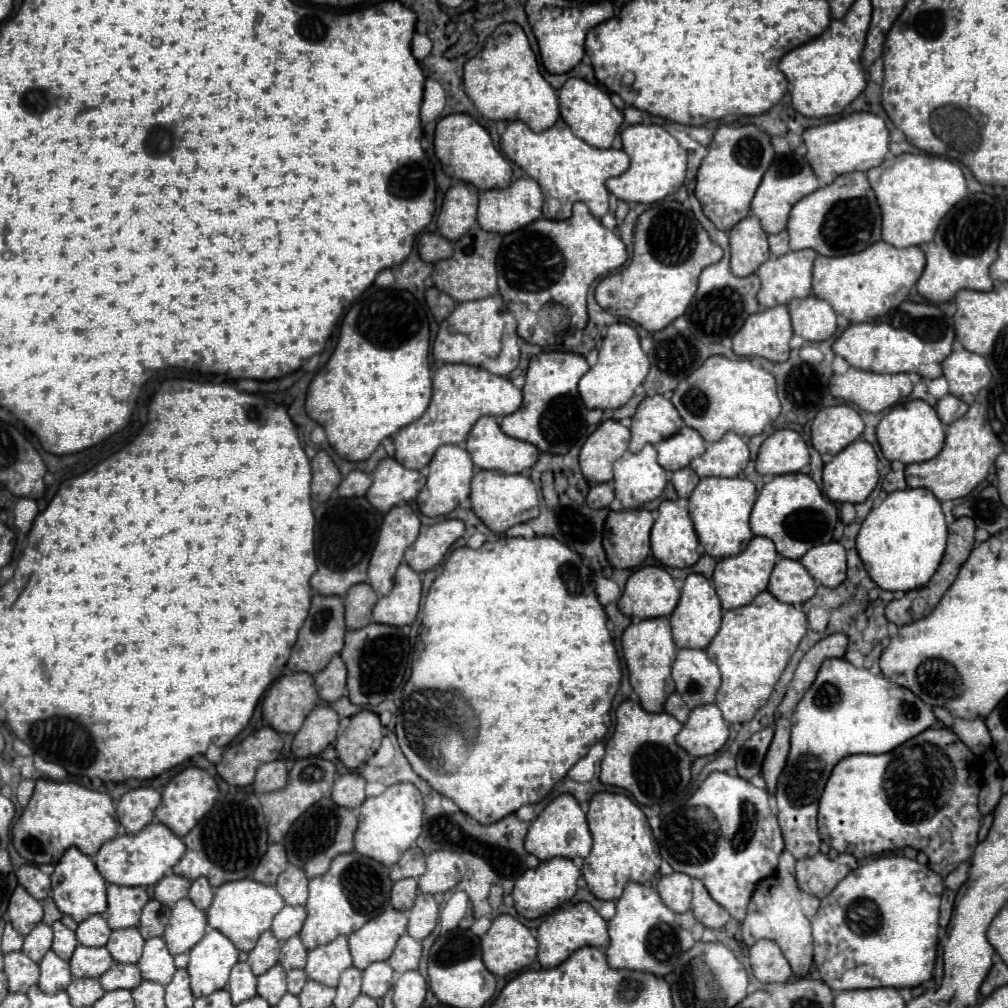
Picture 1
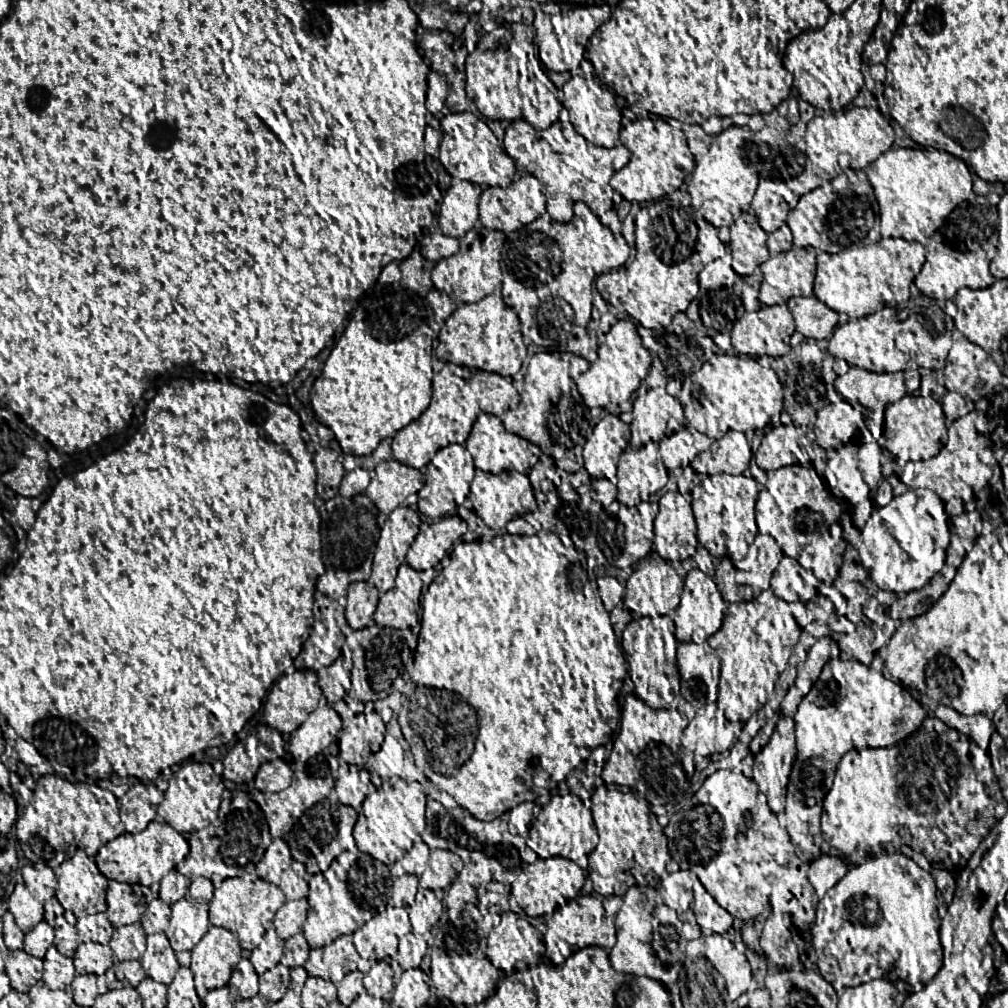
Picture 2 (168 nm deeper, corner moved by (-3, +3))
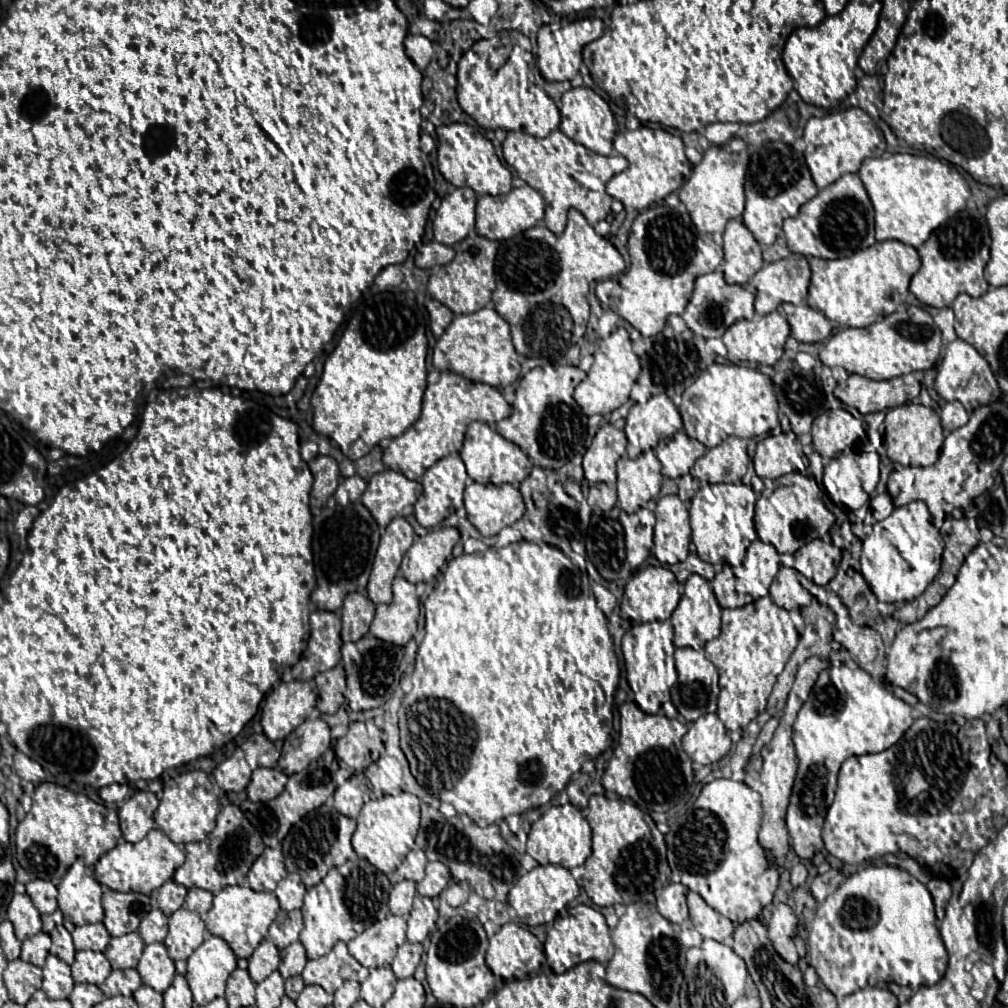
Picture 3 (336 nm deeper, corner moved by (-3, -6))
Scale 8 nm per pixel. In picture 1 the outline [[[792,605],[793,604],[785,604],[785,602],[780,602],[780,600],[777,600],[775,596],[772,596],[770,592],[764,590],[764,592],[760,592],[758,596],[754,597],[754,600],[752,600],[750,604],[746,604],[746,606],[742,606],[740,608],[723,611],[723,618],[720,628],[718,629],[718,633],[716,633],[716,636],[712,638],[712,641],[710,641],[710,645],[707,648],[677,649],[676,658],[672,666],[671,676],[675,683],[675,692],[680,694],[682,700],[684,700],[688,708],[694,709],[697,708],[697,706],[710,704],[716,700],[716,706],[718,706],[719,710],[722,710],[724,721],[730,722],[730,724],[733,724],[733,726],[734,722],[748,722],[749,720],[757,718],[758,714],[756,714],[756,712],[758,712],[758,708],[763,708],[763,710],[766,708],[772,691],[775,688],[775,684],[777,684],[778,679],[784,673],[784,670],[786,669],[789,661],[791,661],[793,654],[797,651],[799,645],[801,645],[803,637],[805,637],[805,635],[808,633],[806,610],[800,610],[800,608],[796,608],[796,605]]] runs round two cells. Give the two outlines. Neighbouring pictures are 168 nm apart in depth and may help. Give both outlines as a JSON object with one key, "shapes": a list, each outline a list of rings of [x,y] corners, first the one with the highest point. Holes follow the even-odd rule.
{"shapes":[[[[764,590],[754,600],[746,606],[723,611],[723,618],[716,636],[710,641],[710,645],[705,648],[708,657],[717,664],[721,672],[721,686],[718,689],[716,706],[722,710],[724,721],[730,722],[748,722],[757,718],[758,708],[766,708],[772,691],[777,684],[778,679],[784,673],[791,657],[797,651],[803,637],[808,633],[806,610],[800,610],[780,602],[770,592]]],[[[677,649],[671,676],[675,692],[680,694],[689,709],[717,699],[721,672],[705,649]]]]}

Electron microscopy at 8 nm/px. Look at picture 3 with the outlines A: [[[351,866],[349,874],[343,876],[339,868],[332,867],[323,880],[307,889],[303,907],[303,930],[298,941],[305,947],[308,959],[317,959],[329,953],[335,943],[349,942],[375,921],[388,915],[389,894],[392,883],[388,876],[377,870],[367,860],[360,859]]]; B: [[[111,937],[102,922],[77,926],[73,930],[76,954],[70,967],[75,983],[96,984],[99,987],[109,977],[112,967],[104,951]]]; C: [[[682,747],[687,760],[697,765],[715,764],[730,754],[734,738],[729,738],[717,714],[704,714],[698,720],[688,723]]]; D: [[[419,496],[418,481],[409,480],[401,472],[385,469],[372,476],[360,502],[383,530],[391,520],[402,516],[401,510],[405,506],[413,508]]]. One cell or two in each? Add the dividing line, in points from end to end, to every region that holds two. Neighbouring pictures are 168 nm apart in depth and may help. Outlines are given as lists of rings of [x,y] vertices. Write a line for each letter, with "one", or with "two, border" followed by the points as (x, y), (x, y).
A: one
B: two, border (76, 951), (92, 949), (103, 952)
C: one
D: one

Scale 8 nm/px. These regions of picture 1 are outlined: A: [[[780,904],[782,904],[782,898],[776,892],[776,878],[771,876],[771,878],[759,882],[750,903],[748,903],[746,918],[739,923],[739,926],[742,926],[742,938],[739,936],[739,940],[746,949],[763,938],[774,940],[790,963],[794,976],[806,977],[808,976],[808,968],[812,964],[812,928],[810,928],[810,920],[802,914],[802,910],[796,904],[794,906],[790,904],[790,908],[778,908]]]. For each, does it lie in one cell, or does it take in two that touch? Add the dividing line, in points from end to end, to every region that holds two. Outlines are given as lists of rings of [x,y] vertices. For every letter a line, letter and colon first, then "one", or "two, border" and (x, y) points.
A: one

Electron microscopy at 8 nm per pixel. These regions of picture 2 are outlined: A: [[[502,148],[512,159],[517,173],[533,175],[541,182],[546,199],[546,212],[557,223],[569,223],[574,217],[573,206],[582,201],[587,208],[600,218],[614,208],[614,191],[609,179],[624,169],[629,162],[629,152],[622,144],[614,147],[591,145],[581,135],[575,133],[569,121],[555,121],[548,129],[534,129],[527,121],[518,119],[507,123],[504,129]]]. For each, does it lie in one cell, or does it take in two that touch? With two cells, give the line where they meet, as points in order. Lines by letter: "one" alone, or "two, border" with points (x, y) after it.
A: one

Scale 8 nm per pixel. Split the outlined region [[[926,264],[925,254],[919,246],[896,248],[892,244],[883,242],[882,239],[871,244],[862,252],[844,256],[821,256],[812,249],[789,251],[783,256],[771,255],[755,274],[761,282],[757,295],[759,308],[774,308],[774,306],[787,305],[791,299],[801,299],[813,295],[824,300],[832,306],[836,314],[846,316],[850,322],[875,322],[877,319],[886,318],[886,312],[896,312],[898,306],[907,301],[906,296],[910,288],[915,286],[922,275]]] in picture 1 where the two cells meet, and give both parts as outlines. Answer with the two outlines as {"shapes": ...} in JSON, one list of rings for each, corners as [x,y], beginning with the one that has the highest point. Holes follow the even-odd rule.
{"shapes":[[[[882,239],[855,254],[831,257],[817,255],[813,265],[812,293],[816,298],[828,302],[836,314],[846,316],[850,322],[875,322],[877,319],[886,318],[886,312],[890,310],[896,312],[898,306],[907,301],[906,296],[911,294],[910,288],[918,282],[925,264],[925,254],[919,246],[896,248]]],[[[812,249],[789,251],[783,256],[771,255],[769,260],[766,260],[755,272],[761,282],[757,295],[759,308],[787,305],[791,299],[801,299],[813,295],[812,275],[816,258],[817,252]]]]}

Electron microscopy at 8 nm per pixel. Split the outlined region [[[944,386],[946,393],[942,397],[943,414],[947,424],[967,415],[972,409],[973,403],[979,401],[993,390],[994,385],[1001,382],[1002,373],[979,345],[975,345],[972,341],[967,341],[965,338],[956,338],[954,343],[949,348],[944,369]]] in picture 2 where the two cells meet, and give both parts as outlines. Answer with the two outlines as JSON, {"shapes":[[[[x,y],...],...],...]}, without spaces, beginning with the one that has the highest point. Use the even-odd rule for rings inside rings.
{"shapes":[[[[956,338],[954,340],[949,348],[944,369],[941,372],[945,376],[944,386],[946,392],[959,393],[964,398],[968,398],[971,404],[976,403],[981,397],[990,393],[994,385],[998,385],[1003,378],[999,367],[995,365],[988,353],[985,353],[979,345],[967,341],[965,338]]],[[[946,392],[942,397],[943,414],[947,424],[967,415],[972,409],[968,398],[964,398],[959,393]]]]}

